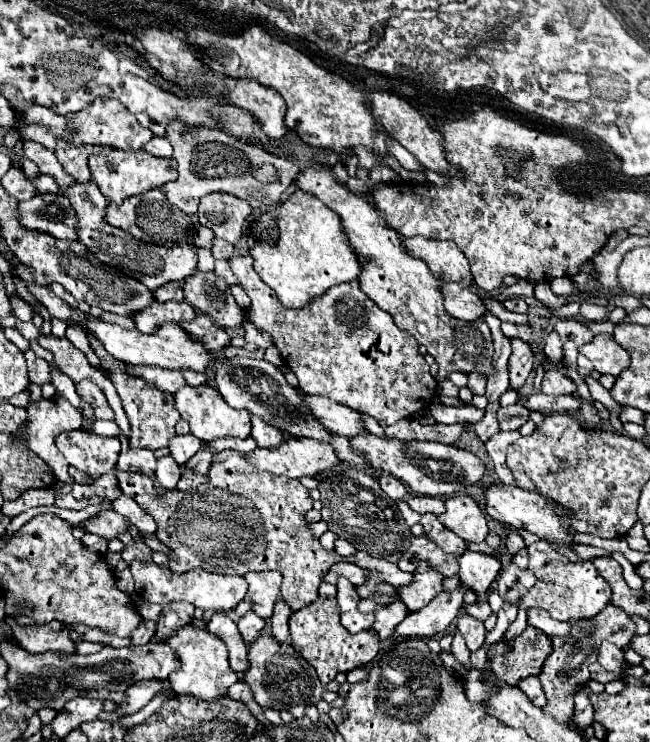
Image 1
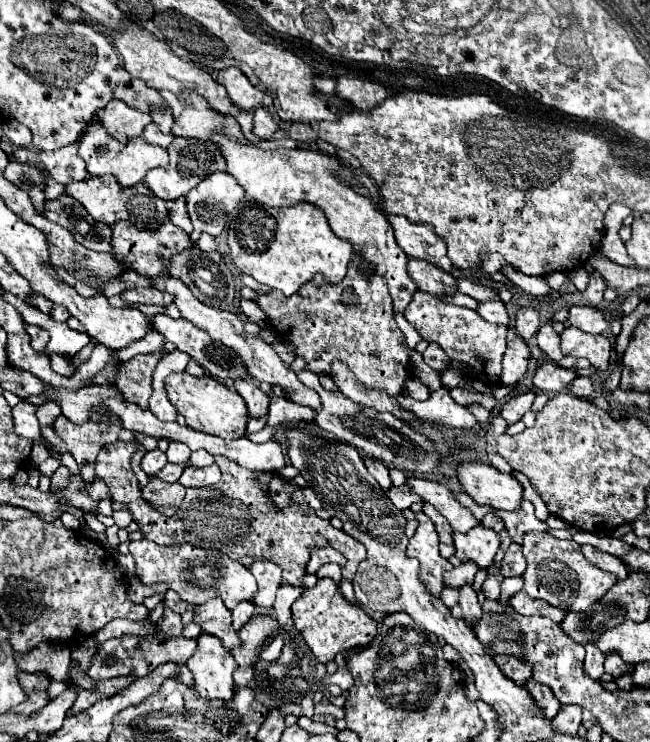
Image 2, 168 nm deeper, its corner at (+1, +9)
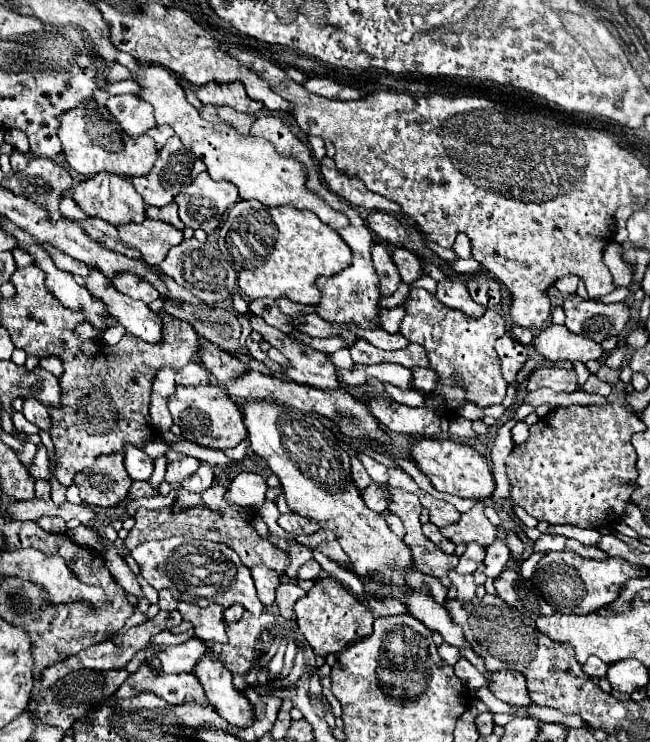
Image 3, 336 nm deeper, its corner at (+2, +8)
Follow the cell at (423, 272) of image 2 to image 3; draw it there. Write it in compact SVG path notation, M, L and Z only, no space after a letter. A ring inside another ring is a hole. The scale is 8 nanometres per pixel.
M395 248L393 258L395 258L395 264L399 266L399 274L405 284L413 284L415 280L423 278L423 266L421 266L419 254L405 248Z

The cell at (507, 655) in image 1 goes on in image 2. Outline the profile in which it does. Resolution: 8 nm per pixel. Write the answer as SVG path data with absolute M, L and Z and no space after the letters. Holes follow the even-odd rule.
M496 655L494 661L496 661L496 665L500 667L500 671L502 671L508 679L516 681L518 685L524 685L524 681L528 681L528 679L532 677L530 665L522 663L520 659L516 659L516 657L512 657L512 655Z

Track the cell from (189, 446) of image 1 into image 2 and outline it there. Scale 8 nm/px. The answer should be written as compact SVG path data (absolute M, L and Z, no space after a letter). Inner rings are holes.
M172 441L170 447L168 447L168 451L166 451L166 459L168 459L168 463L186 463L188 457L190 457L190 453L192 451L188 449L188 445Z

